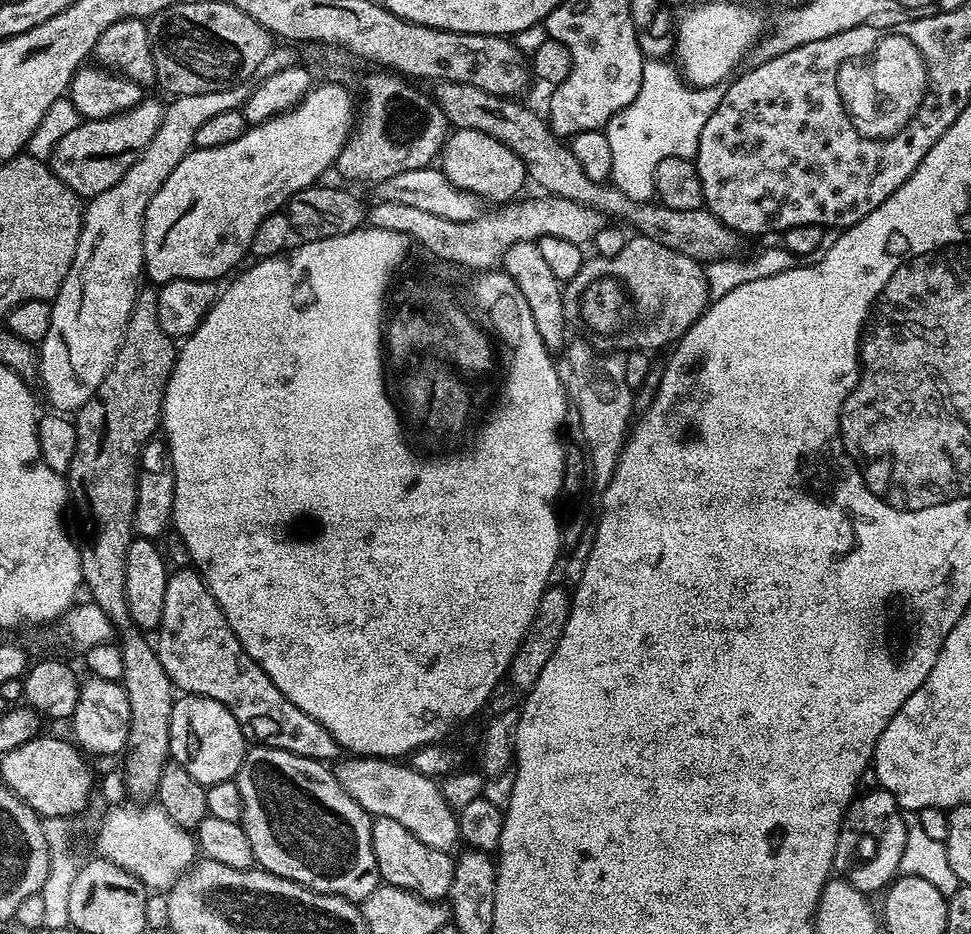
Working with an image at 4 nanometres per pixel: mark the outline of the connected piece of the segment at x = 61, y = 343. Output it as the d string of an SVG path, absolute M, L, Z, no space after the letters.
M245 82L243 84L236 84L232 88L227 88L221 92L207 92L206 94L190 94L189 96L177 96L167 105L164 121L162 126L158 126L158 134L154 134L154 138L150 142L150 146L146 146L146 150L134 162L134 166L130 166L130 170L126 170L126 174L122 174L122 178L118 182L114 182L114 186L110 186L110 190L106 190L102 194L91 197L87 201L84 208L84 225L80 231L78 238L78 250L74 254L74 262L70 266L70 270L66 274L66 278L62 282L62 286L58 290L56 299L51 301L52 317L50 318L50 326L46 330L44 339L38 345L38 372L40 368L40 384L44 387L44 396L53 404L55 411L60 414L72 414L79 410L85 402L92 396L96 395L98 386L102 382L102 378L106 378L106 374L110 370L110 366L114 362L114 358L120 349L120 343L124 337L124 331L128 325L128 319L132 313L132 307L136 301L136 293L138 285L142 280L142 273L144 272L144 215L146 214L146 206L150 206L150 202L154 198L154 194L158 194L158 190L162 186L162 182L166 182L166 178L170 178L170 174L174 174L174 166L178 166L178 162L182 162L182 158L193 151L194 148L194 134L198 134L198 126L202 126L202 122L207 122L209 118L214 118L214 114L222 114L222 110L234 110L240 108L244 101L248 99L251 94L253 85Z

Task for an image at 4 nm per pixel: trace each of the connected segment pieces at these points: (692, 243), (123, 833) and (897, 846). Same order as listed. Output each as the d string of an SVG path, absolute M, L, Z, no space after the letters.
M449 80L433 83L430 95L453 129L478 130L510 146L522 158L531 183L545 188L543 191L547 195L570 198L610 218L618 216L622 219L619 221L625 222L629 229L646 238L654 238L654 242L662 242L662 246L670 246L670 250L678 250L678 254L686 254L686 258L711 262L737 255L741 251L741 233L725 226L707 207L670 210L659 202L626 198L626 194L622 194L622 190L618 190L615 184L590 178L590 174L582 170L582 162L574 158L571 147L552 131L547 119L541 113L539 116L538 113L531 112L524 104L516 104L520 102L515 99L495 96L466 82Z
M144 802L141 808L128 803L113 803L109 812L103 813L95 833L95 851L103 859L111 860L114 866L129 872L145 889L167 890L197 859L198 845L193 833L175 824L159 803Z
M875 790L857 795L852 801L852 805L846 810L844 820L840 824L840 833L836 843L836 858L834 868L843 879L848 880L858 891L865 894L883 893L888 885L896 879L900 872L900 863L902 854L906 850L906 834L908 833L908 824L904 820L905 813L902 811L900 803L891 796L890 793L883 790Z

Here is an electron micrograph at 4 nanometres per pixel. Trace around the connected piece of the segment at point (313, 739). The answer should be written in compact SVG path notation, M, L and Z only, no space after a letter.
M188 566L175 570L177 572L173 571L166 582L162 622L158 629L160 637L154 640L162 670L166 670L173 685L181 693L205 696L226 706L226 710L234 714L245 737L257 745L309 756L311 760L335 761L341 755L342 748L330 730L310 718L310 714L298 710L298 706L294 706L294 702L290 702L290 698L286 698L278 686L274 686L274 682L270 682L258 662L246 654L200 573Z

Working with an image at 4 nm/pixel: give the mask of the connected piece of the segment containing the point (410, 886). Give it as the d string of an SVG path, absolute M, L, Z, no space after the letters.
M386 816L373 819L372 845L383 883L393 884L395 888L405 888L415 896L421 896L423 900L438 902L447 897L454 882L454 860L449 853L426 845L402 826L402 823Z

